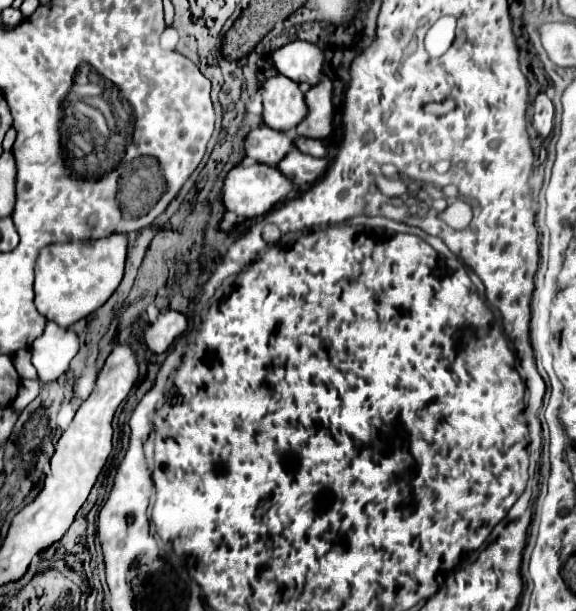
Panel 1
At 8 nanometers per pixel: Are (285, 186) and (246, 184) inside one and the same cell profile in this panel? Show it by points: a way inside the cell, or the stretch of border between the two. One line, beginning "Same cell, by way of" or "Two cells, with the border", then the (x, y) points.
Same cell, by way of (265, 189)

